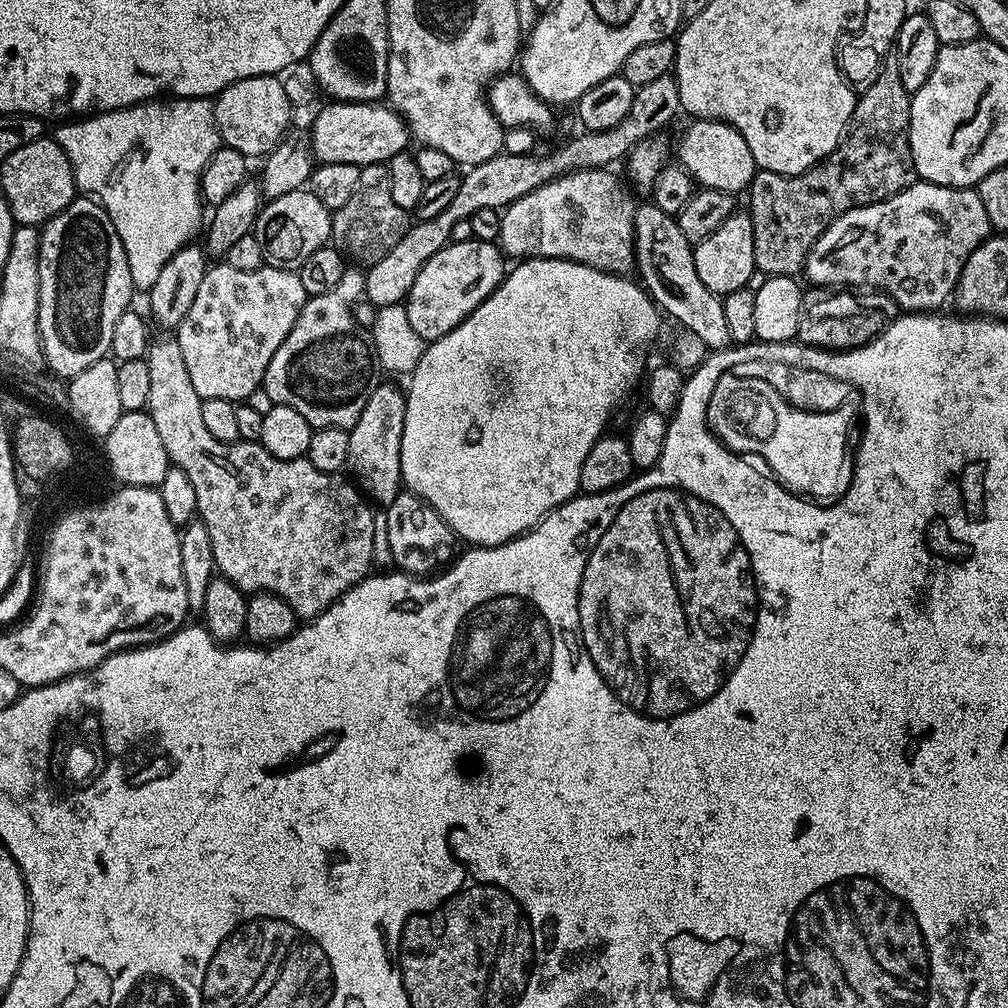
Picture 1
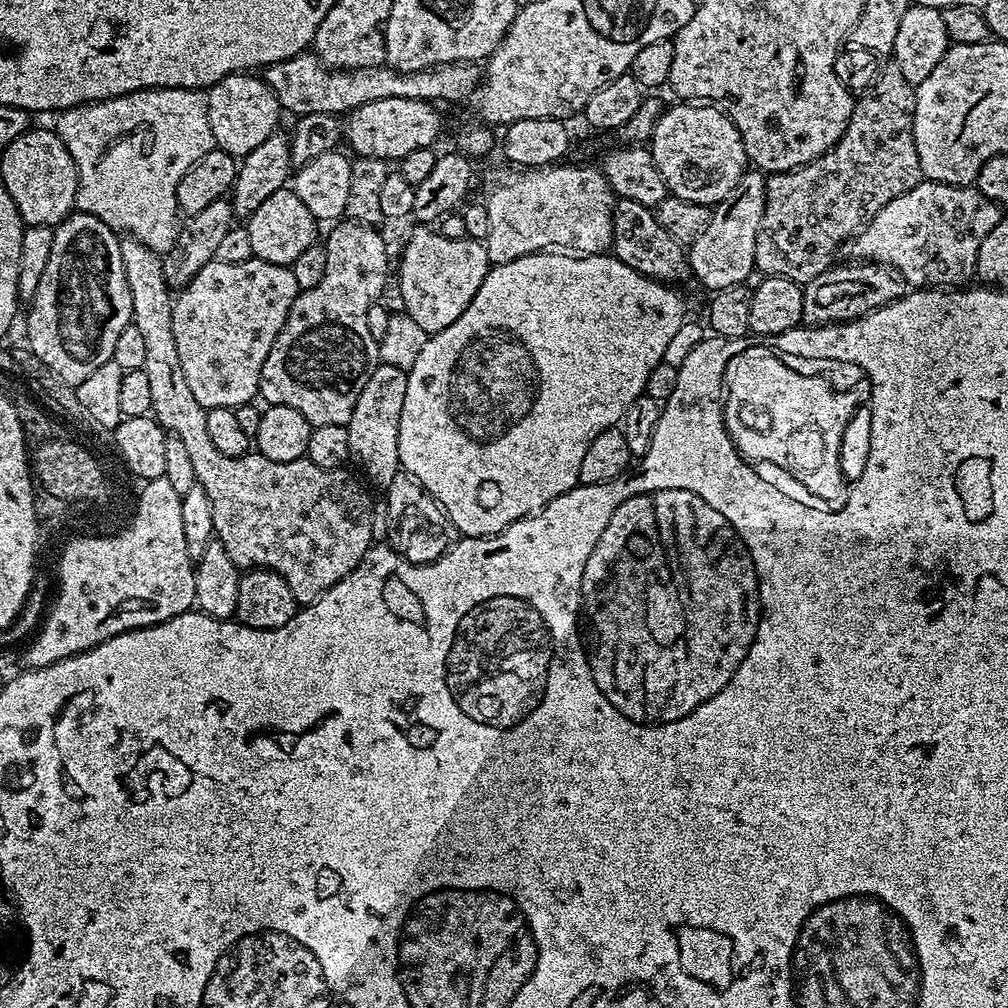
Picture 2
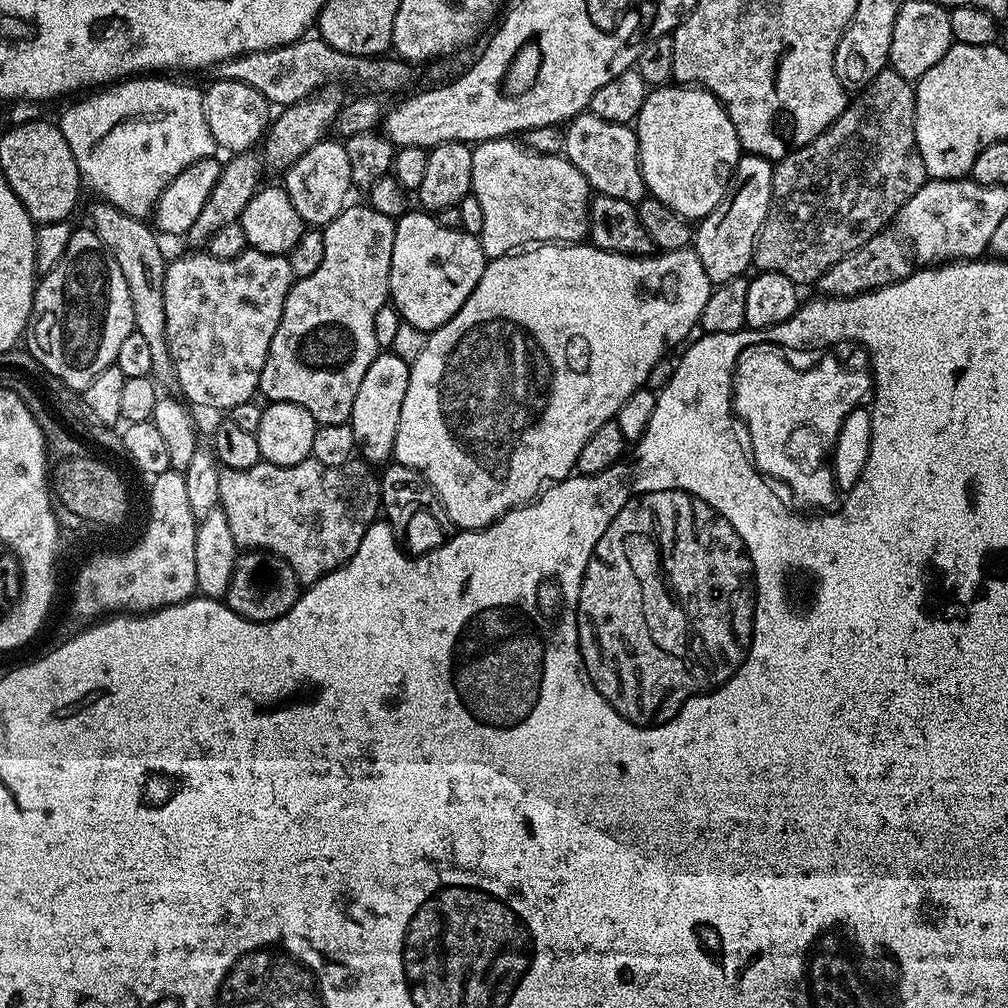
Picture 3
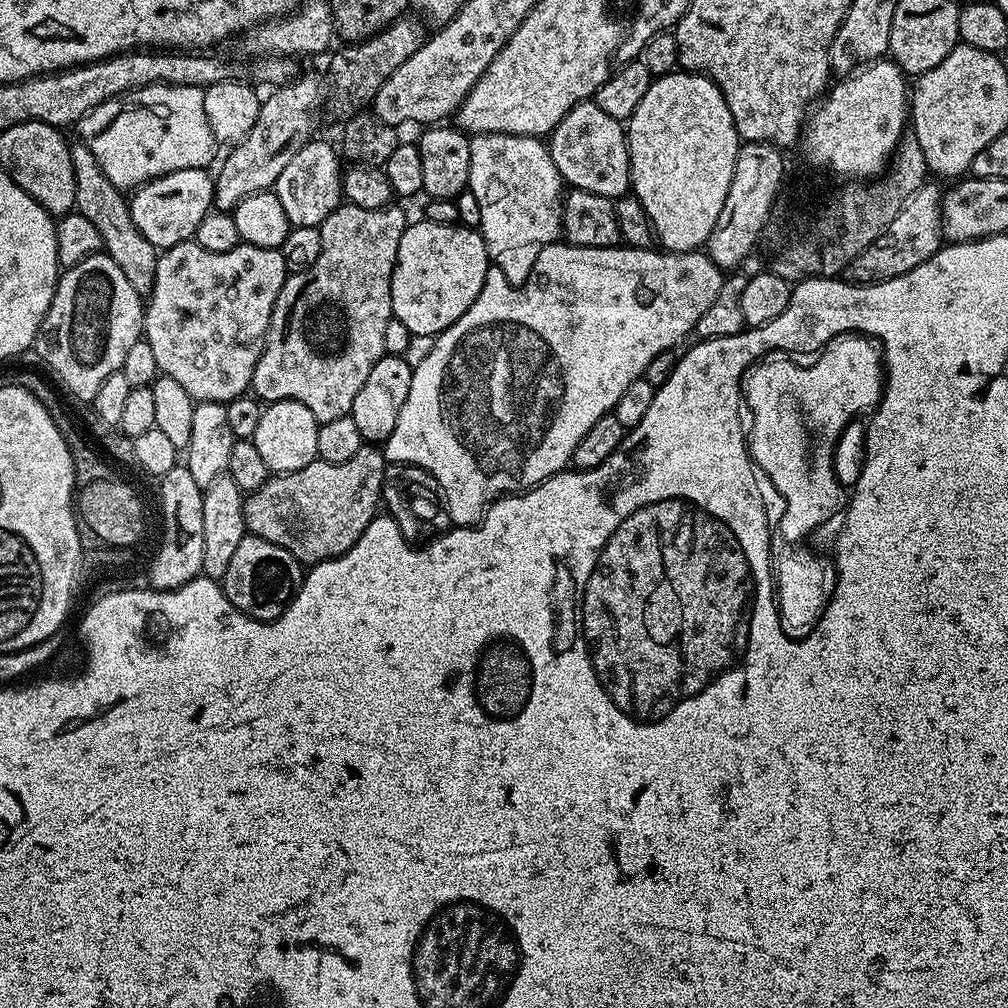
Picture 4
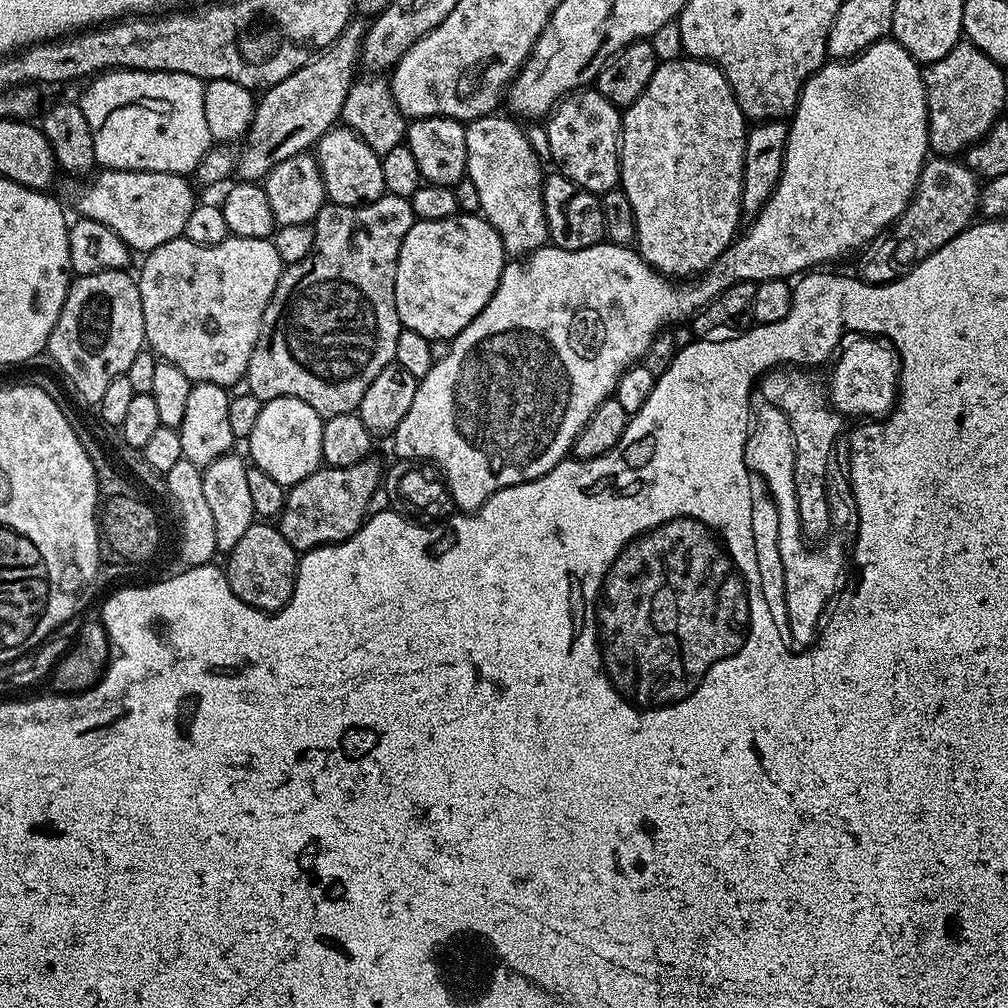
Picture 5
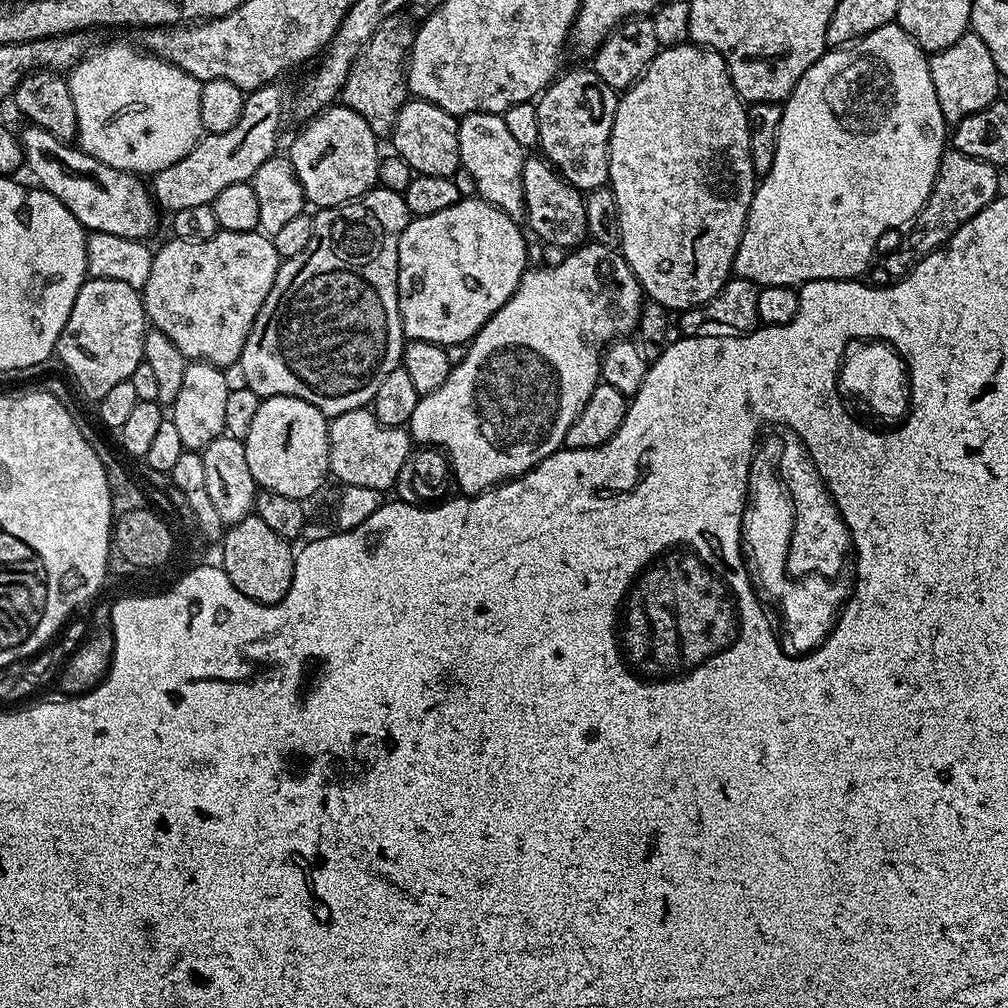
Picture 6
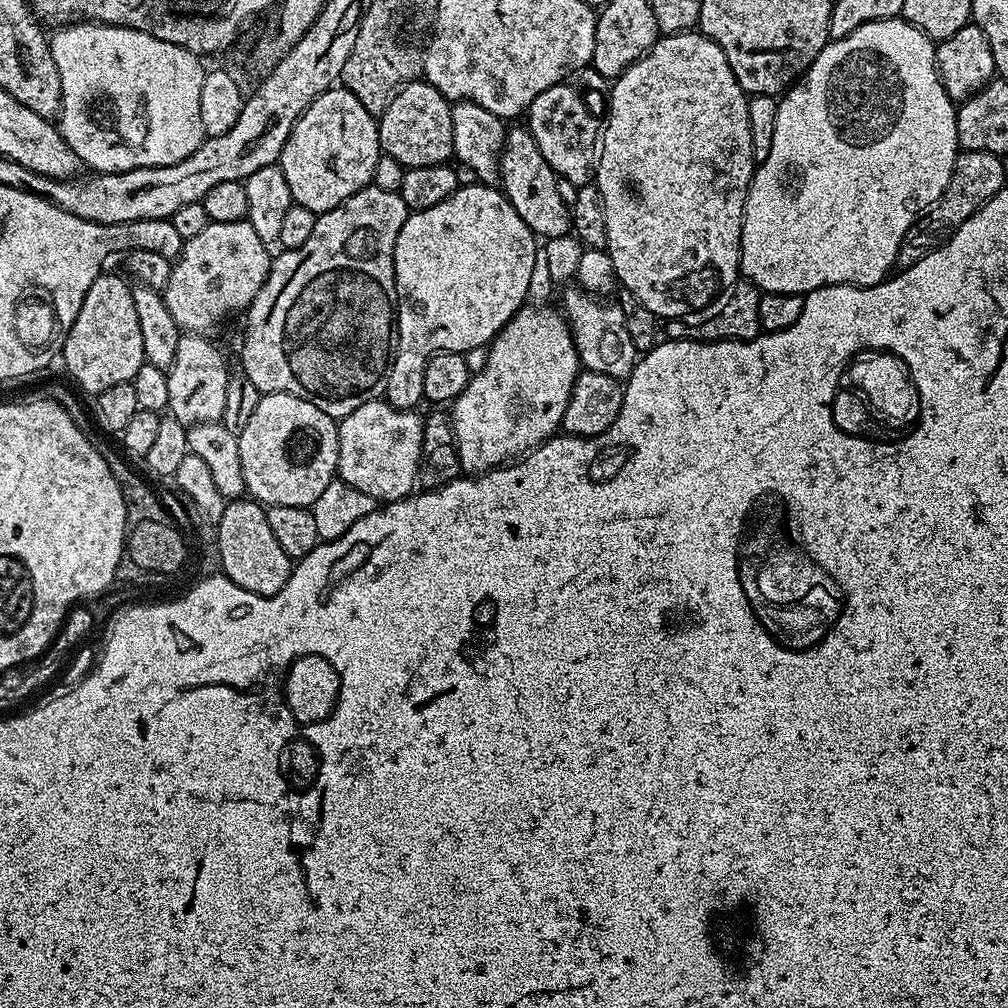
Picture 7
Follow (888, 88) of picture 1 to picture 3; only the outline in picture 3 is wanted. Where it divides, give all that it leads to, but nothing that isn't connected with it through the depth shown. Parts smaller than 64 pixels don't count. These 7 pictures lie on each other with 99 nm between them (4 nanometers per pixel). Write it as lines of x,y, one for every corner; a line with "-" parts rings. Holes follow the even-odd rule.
885,70
878,73
872,79
872,83
863,89
862,95
856,99
849,103
844,113
822,135
814,138
814,142
810,142
806,146
794,150
789,156
784,156
781,160
775,161
772,170
770,210
764,219
760,237
756,239
754,264
759,271
786,274
786,278
790,278
797,286
804,286
811,280
812,283
819,281
820,276
826,274
826,270
830,270
830,266
834,266
834,262
846,258
846,254
858,250
858,246
870,242
870,238
881,235
887,229
884,227
891,220
893,223
897,219
900,208
906,206
906,202
910,202
910,198
914,198
914,194
918,194
918,190
929,179
926,166
922,162
922,154
916,145
916,90
913,81
902,78
902,74
897,72

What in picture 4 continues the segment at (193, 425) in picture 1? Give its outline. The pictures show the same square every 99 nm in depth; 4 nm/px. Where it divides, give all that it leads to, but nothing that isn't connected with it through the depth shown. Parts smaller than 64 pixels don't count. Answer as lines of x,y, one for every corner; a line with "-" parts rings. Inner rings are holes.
76,142
71,145
70,162
74,162
75,211
81,212
98,229
98,234
102,234
103,251
114,258
114,262
118,262
122,274
126,274
126,279
130,281
130,286
134,286
134,290
138,290
142,298
147,297
154,286
158,249
146,242
146,238
142,238
142,232
138,230
138,226
134,226
125,193
113,186
106,174
102,174
102,166
98,166
98,158
90,154
87,144
-
362,446
358,454
347,462
326,462
317,458
297,472
269,475
262,487
247,493
244,501
245,529
251,535
266,538
266,542
274,542
274,546
282,546
282,550
294,554
301,565
311,566
323,560
333,560
346,554
346,550
350,550
350,546
362,538
366,526
370,526
372,519
378,515
385,475
384,453
376,446

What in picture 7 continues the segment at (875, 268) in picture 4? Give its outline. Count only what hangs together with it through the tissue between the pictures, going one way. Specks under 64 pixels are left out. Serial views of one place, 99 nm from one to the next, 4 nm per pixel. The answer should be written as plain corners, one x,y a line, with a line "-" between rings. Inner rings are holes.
986,150
961,151
956,157
956,168
952,171
952,177
942,198
934,205
927,217
928,232
913,231
902,242
896,259
897,265
901,269
914,266
914,262
921,260
930,249
940,247
964,220
970,219
986,201
994,198
994,194
1001,192
1006,187
1004,163
1001,157
986,154

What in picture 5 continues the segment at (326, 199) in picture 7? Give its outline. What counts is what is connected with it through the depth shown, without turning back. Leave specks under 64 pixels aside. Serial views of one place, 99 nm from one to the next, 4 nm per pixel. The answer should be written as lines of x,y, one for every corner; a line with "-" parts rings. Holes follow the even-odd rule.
333,126
314,145
314,155
320,163
325,197
333,204
369,204
385,195
380,156
358,134
349,128

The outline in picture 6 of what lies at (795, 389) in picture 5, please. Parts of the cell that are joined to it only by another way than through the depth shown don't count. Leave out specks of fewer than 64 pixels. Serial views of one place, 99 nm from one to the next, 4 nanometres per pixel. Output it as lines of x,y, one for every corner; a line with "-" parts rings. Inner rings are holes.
786,444
780,452
777,468
792,502
792,530
787,568
794,578
801,576
838,576
850,550
850,533
840,518
838,507
832,503
831,493
817,471
811,456
799,444

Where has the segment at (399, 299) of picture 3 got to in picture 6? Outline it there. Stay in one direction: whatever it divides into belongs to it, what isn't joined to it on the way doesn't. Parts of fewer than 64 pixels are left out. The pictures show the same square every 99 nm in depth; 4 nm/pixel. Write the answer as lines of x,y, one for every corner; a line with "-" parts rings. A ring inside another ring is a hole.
462,198
454,206
449,206
447,210
441,210
439,214
409,219
406,230
398,242
398,298
400,299
402,326
408,340
425,340
447,346
454,343
467,345
475,338
480,325
486,323
511,298
514,290
520,285
520,279
523,278
529,267
530,263
527,258
529,241
524,240
525,229
523,227
520,229
516,224
519,223
513,217
507,216
502,209
493,208
492,205
479,198

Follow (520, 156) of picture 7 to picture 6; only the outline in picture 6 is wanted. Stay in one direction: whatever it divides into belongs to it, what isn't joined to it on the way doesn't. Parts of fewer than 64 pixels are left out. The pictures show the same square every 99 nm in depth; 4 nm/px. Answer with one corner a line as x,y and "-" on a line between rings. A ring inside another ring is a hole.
529,155
522,170
522,190
524,191
524,216
527,227
537,241
563,250
575,250
589,239
586,226
586,206
579,188
569,184
547,160
539,155

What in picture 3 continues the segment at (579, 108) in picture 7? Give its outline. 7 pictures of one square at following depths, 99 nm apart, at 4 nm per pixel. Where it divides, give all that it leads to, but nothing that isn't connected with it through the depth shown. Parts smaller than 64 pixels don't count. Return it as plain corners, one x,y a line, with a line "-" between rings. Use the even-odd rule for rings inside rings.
587,110
567,121
563,129
565,160
582,172
582,178
592,187
593,193
622,198
626,202
639,205
645,199
646,189
640,169
640,151
635,127
618,122
606,122
598,114

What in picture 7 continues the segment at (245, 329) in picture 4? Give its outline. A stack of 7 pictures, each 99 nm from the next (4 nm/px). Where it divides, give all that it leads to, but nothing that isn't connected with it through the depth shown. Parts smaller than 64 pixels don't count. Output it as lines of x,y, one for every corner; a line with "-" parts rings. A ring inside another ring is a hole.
247,218
238,222
210,222
195,238
185,240
162,290
166,310
188,334
212,334
226,316
247,313
268,277
274,259
269,245
258,238

